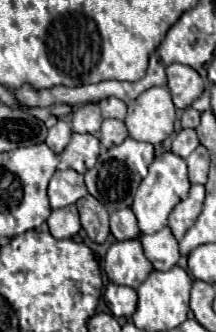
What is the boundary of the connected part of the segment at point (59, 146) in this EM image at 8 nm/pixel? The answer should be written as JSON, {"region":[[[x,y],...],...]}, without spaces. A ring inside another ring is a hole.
{"region":[[[59,120],[53,128],[49,128],[49,134],[47,134],[47,140],[45,144],[55,152],[55,154],[61,154],[65,150],[65,146],[69,144],[71,140],[71,124],[67,120]]]}

